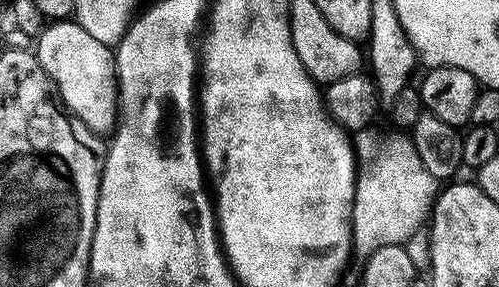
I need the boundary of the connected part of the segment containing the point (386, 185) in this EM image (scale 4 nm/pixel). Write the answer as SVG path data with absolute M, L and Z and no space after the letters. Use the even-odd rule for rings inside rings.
M393 132L380 139L370 162L355 177L353 204L353 243L355 255L365 258L382 247L405 245L429 219L440 192L439 179L432 176L420 161L413 139L402 132Z

